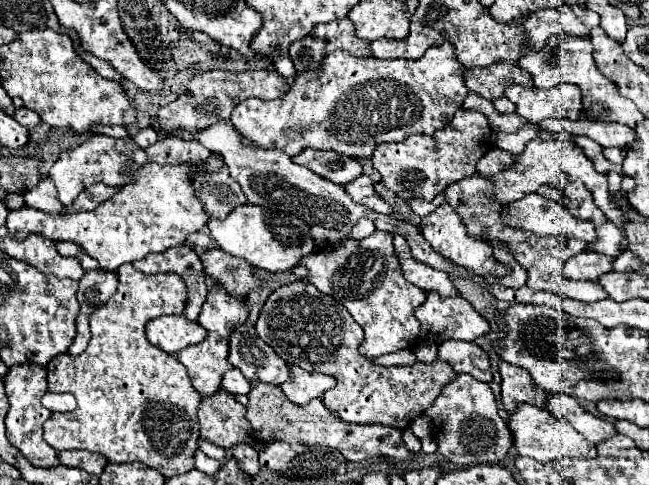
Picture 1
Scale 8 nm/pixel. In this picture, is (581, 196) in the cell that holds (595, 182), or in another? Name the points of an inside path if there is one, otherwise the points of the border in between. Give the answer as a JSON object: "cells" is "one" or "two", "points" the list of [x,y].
{"cells":"two","points":[[563,191],[566,184],[582,181],[585,187],[593,194],[594,202],[605,214],[608,222]]}

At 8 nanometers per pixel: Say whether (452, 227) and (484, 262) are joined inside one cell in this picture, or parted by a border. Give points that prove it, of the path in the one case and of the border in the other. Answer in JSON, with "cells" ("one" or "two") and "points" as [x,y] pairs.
{"cells":"one","points":[[468,243]]}

